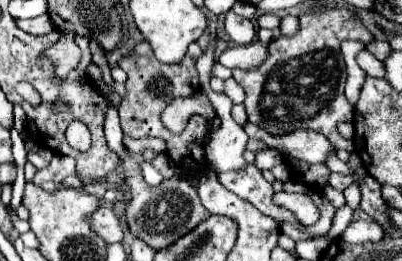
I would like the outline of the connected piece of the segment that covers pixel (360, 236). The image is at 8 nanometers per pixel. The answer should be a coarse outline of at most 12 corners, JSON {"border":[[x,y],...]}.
{"border":[[352,221],[342,237],[378,243],[384,229],[376,221]]}

